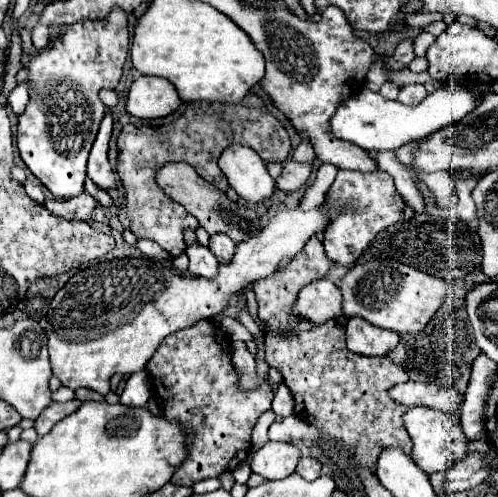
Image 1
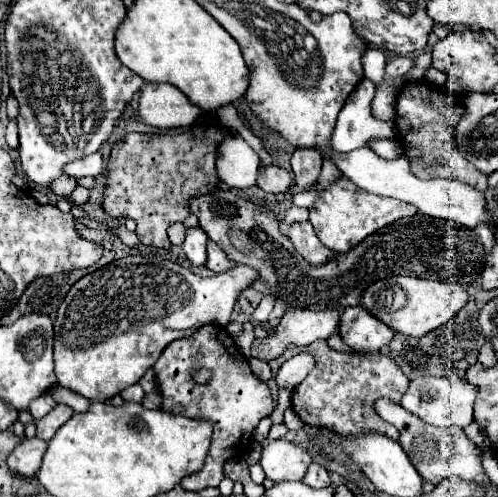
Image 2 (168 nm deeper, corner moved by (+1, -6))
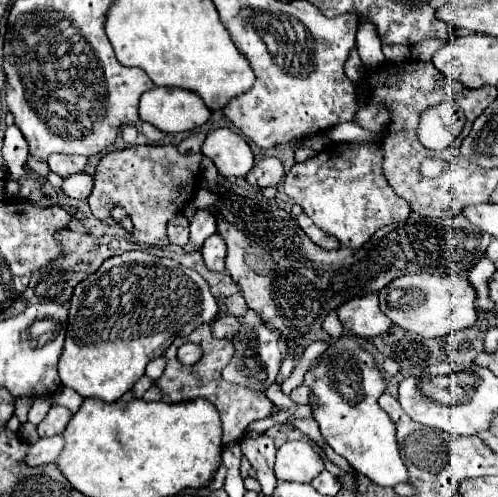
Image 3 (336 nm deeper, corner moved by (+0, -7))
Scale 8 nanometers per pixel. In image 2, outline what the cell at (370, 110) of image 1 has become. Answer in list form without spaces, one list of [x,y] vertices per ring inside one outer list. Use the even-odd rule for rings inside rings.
[[[363,79],[355,91],[349,95],[345,107],[337,117],[335,131],[331,135],[331,149],[337,153],[349,153],[375,137],[395,139],[395,125],[383,123],[371,115],[371,101],[375,95],[375,85],[369,79]]]

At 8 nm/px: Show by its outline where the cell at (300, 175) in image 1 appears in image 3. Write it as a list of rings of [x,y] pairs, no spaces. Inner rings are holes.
[[[262,158],[254,164],[252,172],[246,178],[248,184],[258,188],[276,186],[284,178],[284,164],[278,158]]]

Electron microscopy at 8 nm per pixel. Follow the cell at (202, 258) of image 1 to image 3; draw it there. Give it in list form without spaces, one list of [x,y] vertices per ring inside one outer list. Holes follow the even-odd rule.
[[[196,210],[194,218],[190,220],[190,246],[200,250],[204,240],[216,232],[216,222],[208,210]]]

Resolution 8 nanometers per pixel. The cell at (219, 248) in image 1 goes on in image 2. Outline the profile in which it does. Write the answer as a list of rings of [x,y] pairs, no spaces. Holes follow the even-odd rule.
[[[211,239],[207,241],[207,265],[205,267],[215,273],[221,273],[221,271],[227,271],[233,267],[231,261],[227,259],[227,255],[223,253],[223,249],[217,243],[213,243]]]

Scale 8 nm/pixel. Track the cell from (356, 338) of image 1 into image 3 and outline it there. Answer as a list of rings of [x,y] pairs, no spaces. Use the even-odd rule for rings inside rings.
[[[376,294],[352,298],[346,304],[342,304],[336,312],[344,330],[356,338],[370,340],[388,332],[392,326],[388,316],[380,312]]]

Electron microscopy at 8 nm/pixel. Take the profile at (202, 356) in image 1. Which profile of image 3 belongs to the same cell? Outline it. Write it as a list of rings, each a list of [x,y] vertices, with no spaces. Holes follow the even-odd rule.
[[[202,324],[200,328],[196,328],[190,336],[188,342],[194,342],[202,348],[202,358],[194,364],[194,366],[182,366],[182,364],[172,364],[176,362],[176,350],[180,344],[184,344],[186,338],[178,338],[176,344],[172,344],[168,348],[168,352],[164,352],[164,360],[166,360],[166,370],[164,374],[156,380],[156,384],[160,386],[162,394],[164,394],[164,402],[166,402],[166,394],[168,394],[168,402],[182,402],[182,400],[194,400],[194,398],[204,398],[210,400],[218,412],[220,412],[220,420],[222,420],[222,444],[228,446],[232,442],[236,442],[238,438],[244,436],[246,428],[262,418],[268,418],[272,414],[274,404],[268,400],[268,396],[264,392],[256,392],[250,388],[244,388],[240,384],[232,384],[220,378],[222,368],[232,360],[234,356],[234,348],[230,340],[218,340],[212,336],[212,326],[210,324]]]

